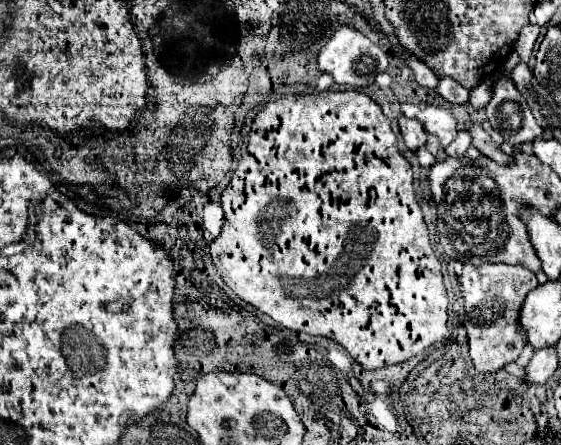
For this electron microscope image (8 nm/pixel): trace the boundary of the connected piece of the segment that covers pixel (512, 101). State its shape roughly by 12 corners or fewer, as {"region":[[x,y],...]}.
{"region":[[509,72],[485,106],[507,144],[521,148],[541,136]]}

